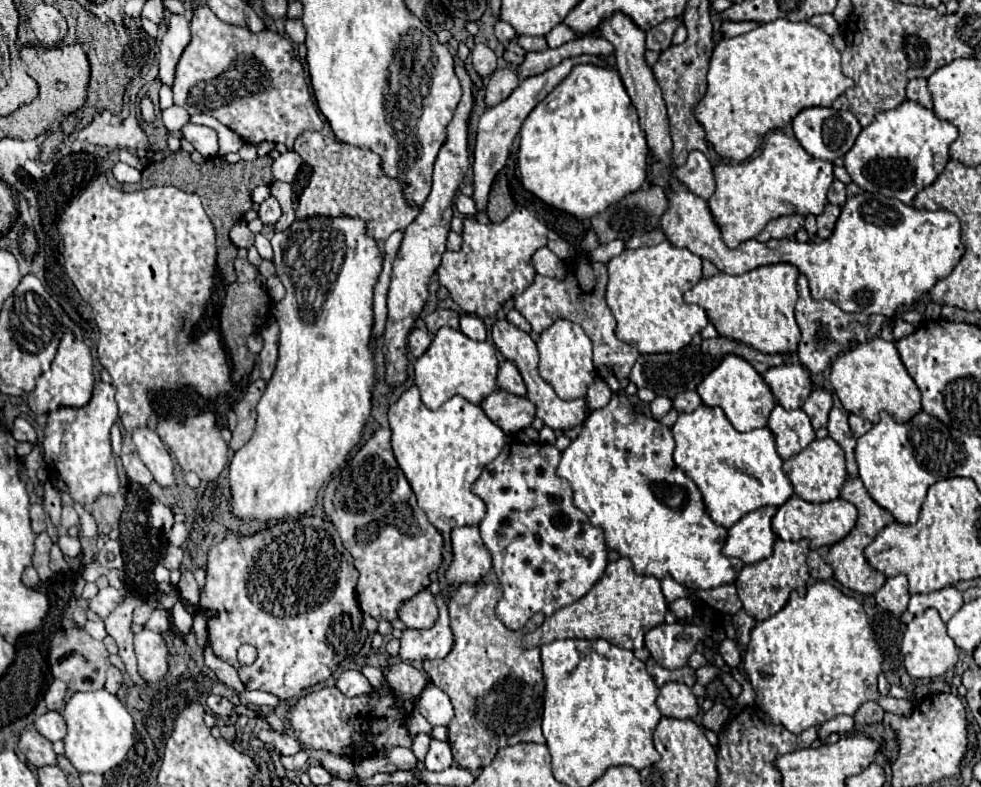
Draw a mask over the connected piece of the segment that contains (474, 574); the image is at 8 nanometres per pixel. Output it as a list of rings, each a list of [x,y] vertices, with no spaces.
[[[463,526],[451,532],[453,562],[445,572],[451,584],[475,584],[491,568],[491,556],[481,540],[479,526]]]

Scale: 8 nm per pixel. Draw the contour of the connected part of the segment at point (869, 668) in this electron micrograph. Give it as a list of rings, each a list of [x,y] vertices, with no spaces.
[[[815,582],[801,598],[795,590],[785,608],[767,620],[761,620],[751,630],[751,640],[743,658],[745,672],[753,684],[755,698],[775,724],[783,724],[789,732],[801,734],[809,726],[821,726],[825,720],[839,714],[855,714],[867,700],[877,700],[887,712],[895,712],[899,702],[893,698],[881,698],[877,692],[877,676],[881,674],[883,656],[875,642],[875,636],[863,606],[845,596],[829,582]]]

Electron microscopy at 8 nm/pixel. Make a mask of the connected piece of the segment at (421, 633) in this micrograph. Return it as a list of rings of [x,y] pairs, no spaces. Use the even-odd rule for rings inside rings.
[[[437,594],[439,618],[429,630],[405,630],[401,638],[399,658],[405,662],[425,660],[425,658],[445,658],[453,646],[453,634],[449,628],[445,596]]]

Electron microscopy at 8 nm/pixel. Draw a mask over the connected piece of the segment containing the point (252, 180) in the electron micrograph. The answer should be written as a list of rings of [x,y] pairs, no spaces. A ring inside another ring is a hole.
[[[187,152],[169,154],[163,162],[151,162],[143,170],[141,186],[149,188],[149,186],[169,184],[169,186],[181,188],[183,192],[195,192],[201,196],[203,206],[205,206],[205,210],[207,210],[213,226],[215,226],[215,232],[217,232],[217,266],[219,266],[219,272],[231,284],[231,282],[235,282],[233,262],[237,258],[237,248],[229,240],[229,230],[233,228],[235,222],[239,222],[245,216],[247,210],[253,208],[251,192],[255,190],[255,186],[273,182],[273,176],[271,176],[273,160],[271,160],[271,156],[263,156],[263,158],[255,158],[251,162],[239,160],[235,164],[229,164],[225,158],[217,156],[217,162],[213,158],[209,158],[207,162],[195,164]],[[207,162],[209,162],[209,176],[207,176]]]

